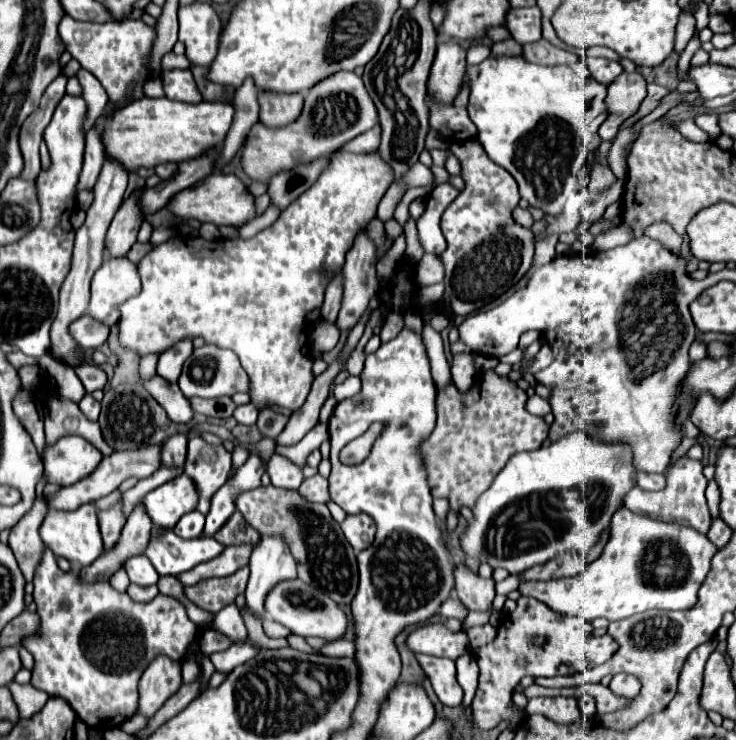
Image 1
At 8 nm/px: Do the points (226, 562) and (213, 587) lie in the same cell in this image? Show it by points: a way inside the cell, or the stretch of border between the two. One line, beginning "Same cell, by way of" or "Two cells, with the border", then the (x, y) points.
Two cells, with the border (183, 587), (192, 587), (194, 584), (208, 578), (231, 576), (240, 568), (249, 567)

